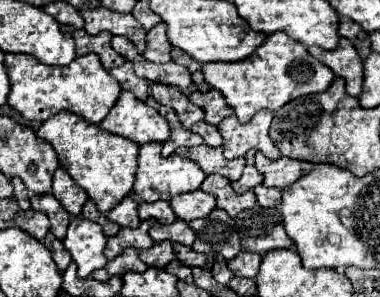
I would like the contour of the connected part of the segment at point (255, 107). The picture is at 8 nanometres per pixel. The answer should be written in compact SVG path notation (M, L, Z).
M273 32L265 38L261 48L237 62L207 62L203 66L203 78L209 86L217 88L227 104L235 110L239 122L249 122L259 110L279 110L283 104L307 96L325 92L333 80L333 74L325 64L315 60L301 42L291 40L283 32Z

